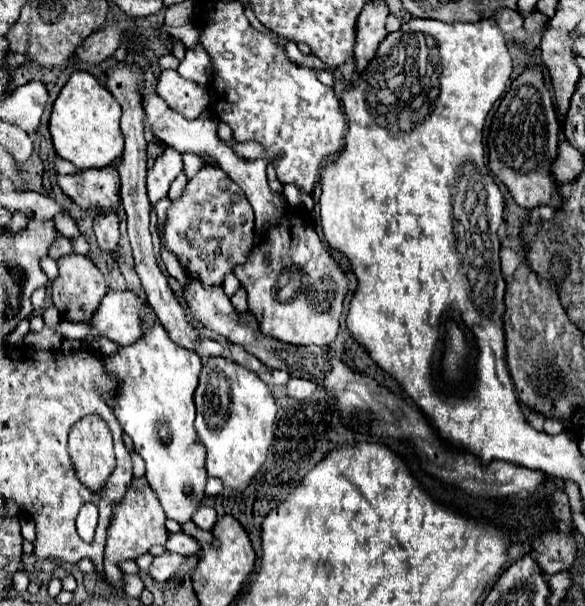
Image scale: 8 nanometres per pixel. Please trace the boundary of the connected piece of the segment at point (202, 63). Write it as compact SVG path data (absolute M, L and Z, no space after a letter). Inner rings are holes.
M193 46L187 50L185 60L179 64L177 72L183 78L193 78L197 84L201 84L205 88L211 80L211 58L207 58L203 48Z

